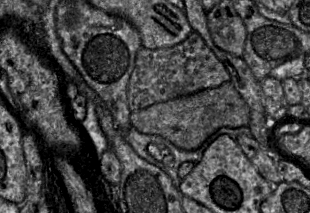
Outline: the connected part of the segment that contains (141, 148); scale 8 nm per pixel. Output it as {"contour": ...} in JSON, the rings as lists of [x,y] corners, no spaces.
{"contour":[[[134,127],[122,132],[125,140],[132,146],[134,151],[147,162],[166,172],[177,188],[179,188],[182,180],[178,176],[178,168],[183,162],[198,163],[204,151],[220,135],[229,135],[235,139],[242,133],[249,133],[247,127],[222,127],[209,136],[198,149],[188,151],[176,147],[162,136],[144,134]]]}

